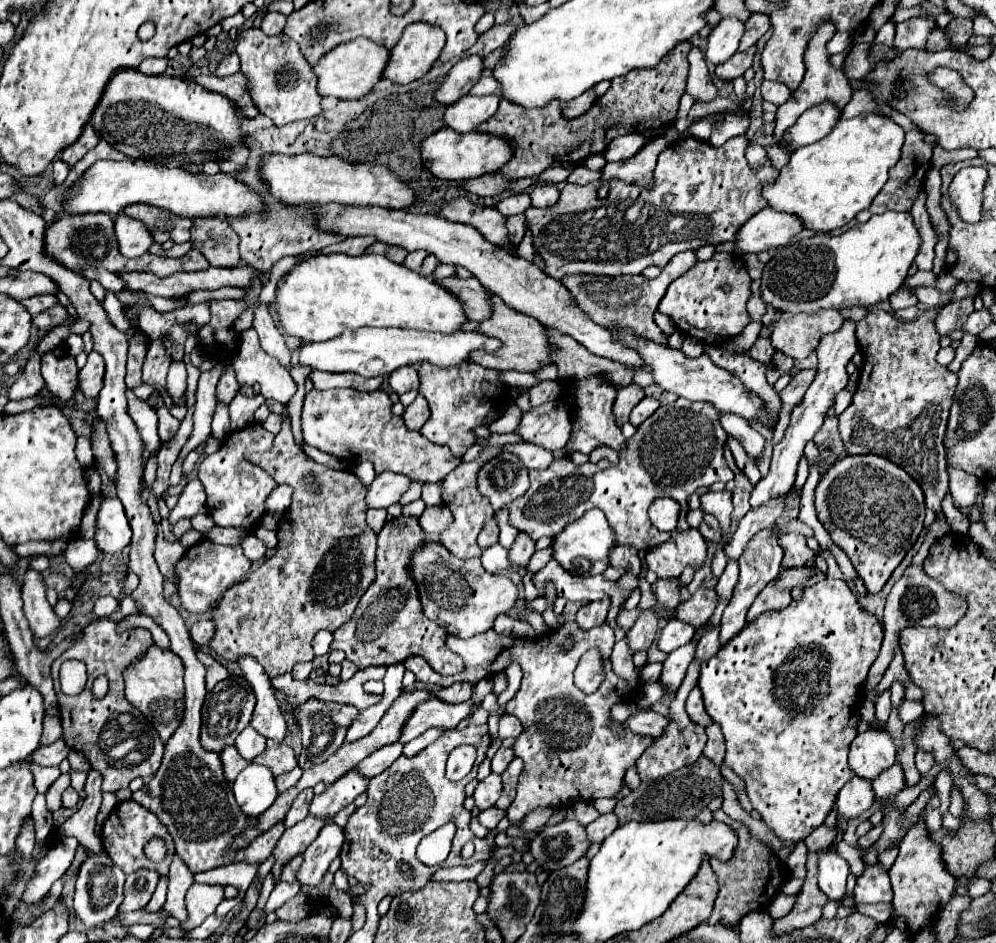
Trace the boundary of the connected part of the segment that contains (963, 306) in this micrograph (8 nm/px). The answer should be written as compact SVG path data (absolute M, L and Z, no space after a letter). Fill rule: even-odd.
M974 297L952 301L946 309L938 313L938 319L936 319L938 333L948 335L952 329L958 329L958 323L962 323L962 319L966 319L966 315L970 315L972 311L974 311Z

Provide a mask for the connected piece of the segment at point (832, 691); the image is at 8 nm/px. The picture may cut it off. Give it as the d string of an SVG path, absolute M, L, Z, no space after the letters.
M822 579L822 581L816 581L814 585L804 587L800 601L792 601L788 607L784 607L780 611L762 613L758 619L748 623L734 639L730 639L730 643L726 643L714 657L706 659L700 665L702 673L700 673L700 679L698 679L698 687L702 689L702 695L704 695L704 707L706 707L708 715L712 717L712 721L720 725L720 729L726 737L726 759L724 759L724 763L728 767L732 767L734 773L744 779L746 791L748 791L748 797L750 797L754 809L762 815L762 821L780 839L780 843L782 843L782 847L778 851L780 861L786 861L786 857L792 853L794 845L798 841L804 841L816 827L822 825L823 820L834 805L834 799L836 799L838 791L844 787L846 781L850 781L854 777L854 771L850 771L850 767L848 767L848 747L850 747L852 739L856 737L856 727L860 723L862 691L858 691L858 687L864 683L870 665L876 661L880 645L882 645L882 627L880 627L878 619L858 605L856 595L850 591L846 581L842 581L842 579Z

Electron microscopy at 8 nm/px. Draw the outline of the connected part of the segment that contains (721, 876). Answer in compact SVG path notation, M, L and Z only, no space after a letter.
M732 821L730 827L736 829L740 837L732 859L728 861L718 861L716 857L710 859L710 865L718 875L718 883L720 883L720 891L714 903L714 911L710 915L710 923L724 923L736 927L742 915L760 909L760 905L770 905L770 899L776 897L782 883L786 881L786 867L782 863L774 863L774 853L768 849L768 845L764 845L754 835L750 835L744 823Z

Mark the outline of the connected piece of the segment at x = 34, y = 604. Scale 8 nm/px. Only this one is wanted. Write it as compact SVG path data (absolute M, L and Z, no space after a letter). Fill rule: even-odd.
M28 569L24 575L22 599L24 599L24 615L30 623L34 637L52 635L60 625L60 619L54 615L52 605L46 601L44 591L46 591L46 585L44 585L42 573Z

